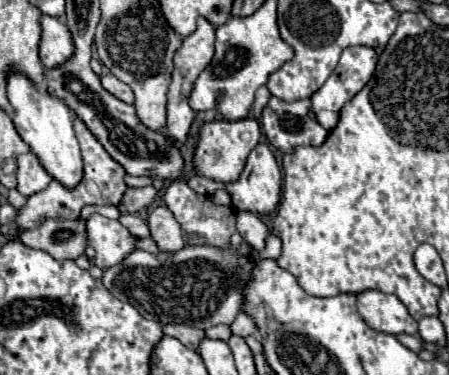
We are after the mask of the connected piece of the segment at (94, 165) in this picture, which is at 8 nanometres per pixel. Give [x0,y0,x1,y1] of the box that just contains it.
[16,113,128,229]

